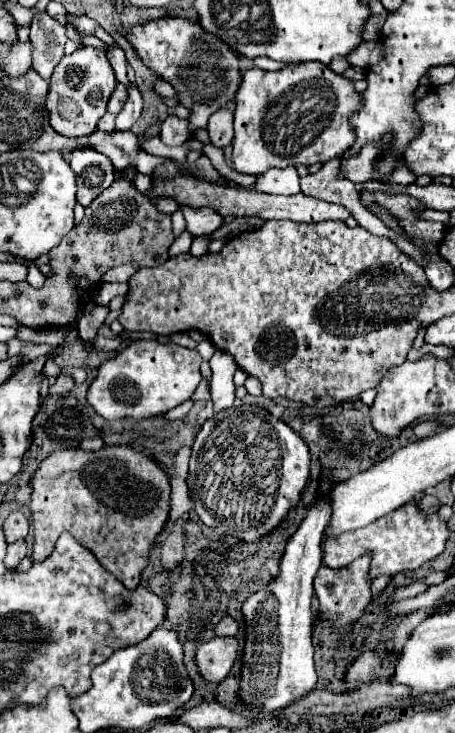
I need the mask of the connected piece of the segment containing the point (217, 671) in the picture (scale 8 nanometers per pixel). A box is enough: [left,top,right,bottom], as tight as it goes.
[196,636,244,684]

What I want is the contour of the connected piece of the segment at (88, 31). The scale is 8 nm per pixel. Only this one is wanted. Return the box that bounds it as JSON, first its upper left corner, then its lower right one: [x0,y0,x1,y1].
[72,15,99,36]

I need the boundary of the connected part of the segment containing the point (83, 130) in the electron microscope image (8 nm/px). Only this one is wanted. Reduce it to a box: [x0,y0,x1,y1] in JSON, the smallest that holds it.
[46,46,116,138]

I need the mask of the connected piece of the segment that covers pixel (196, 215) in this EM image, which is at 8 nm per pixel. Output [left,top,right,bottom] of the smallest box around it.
[180,206,224,236]

